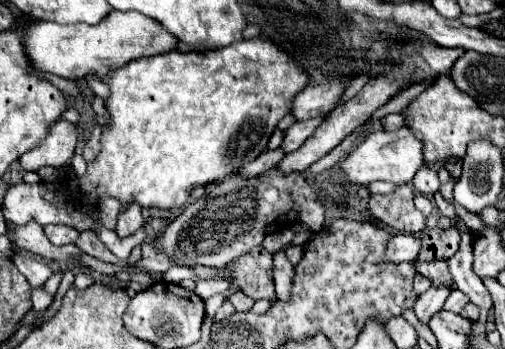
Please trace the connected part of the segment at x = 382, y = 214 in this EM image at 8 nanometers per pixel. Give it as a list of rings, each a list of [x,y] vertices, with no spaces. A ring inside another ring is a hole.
[[[399,184],[391,194],[371,194],[367,210],[379,222],[401,234],[415,234],[425,228],[425,216],[413,204],[413,186]]]

